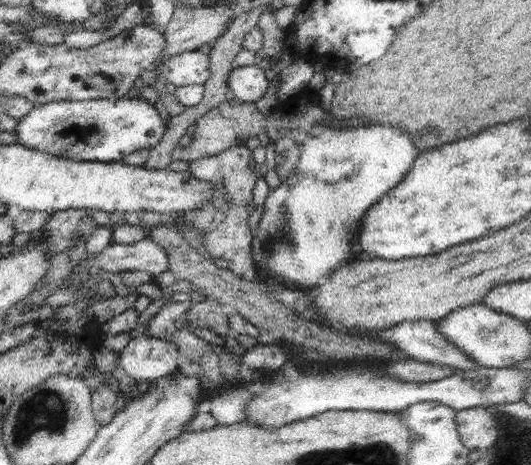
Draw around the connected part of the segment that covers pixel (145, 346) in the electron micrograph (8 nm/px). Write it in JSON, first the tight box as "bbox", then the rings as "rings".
{"bbox":[119,337,183,382],"rings":[[[135,337],[120,351],[119,362],[121,369],[135,380],[155,382],[159,378],[171,375],[179,369],[178,362],[183,359],[183,355],[173,342],[163,339],[144,337]]]}

